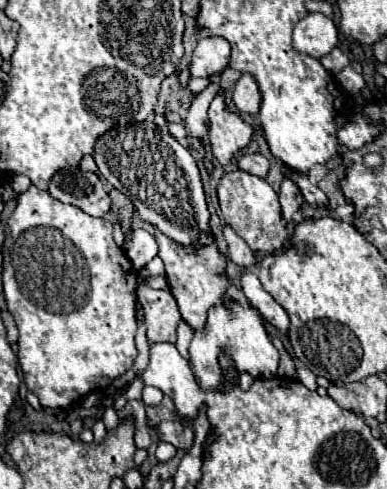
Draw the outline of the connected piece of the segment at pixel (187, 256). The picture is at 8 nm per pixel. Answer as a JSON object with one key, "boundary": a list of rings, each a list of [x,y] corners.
{"boundary":[[[155,230],[153,236],[159,244],[159,258],[165,264],[165,276],[169,282],[169,290],[173,292],[173,296],[179,304],[179,312],[181,312],[183,320],[193,330],[201,330],[207,322],[209,308],[223,300],[223,294],[227,294],[227,288],[231,284],[227,278],[227,272],[225,272],[227,258],[219,252],[217,242],[211,234],[203,234],[203,238],[199,238],[199,242],[195,242],[195,246],[179,246],[177,242],[171,242],[171,238],[167,238],[159,230]]]}

